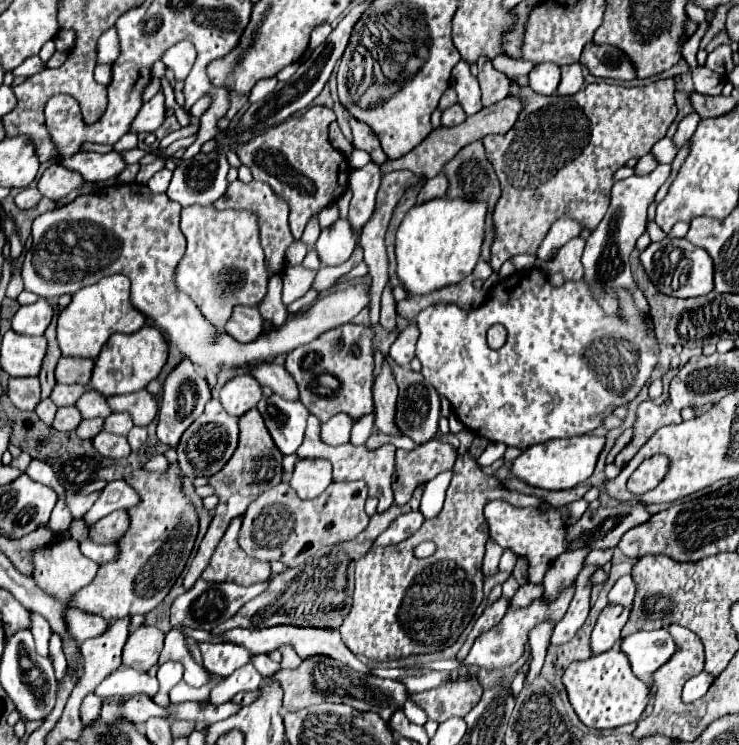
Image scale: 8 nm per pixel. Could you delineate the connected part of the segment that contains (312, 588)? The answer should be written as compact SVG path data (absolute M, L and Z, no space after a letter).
M423 485L417 487L417 491L413 493L411 501L407 505L401 507L389 507L385 513L377 513L371 517L367 529L357 535L351 541L333 545L333 547L323 547L319 549L307 563L301 563L299 567L287 569L283 573L279 573L269 589L265 593L261 593L259 597L255 597L253 601L245 603L239 613L217 625L213 629L215 635L241 627L241 629L263 629L263 627L275 627L275 625L295 625L295 627L341 627L341 623L345 621L345 611L349 611L349 603L353 603L353 573L355 573L355 561L365 555L365 551L369 551L369 547L373 545L373 541L389 527L389 523L401 515L401 513L409 513L409 511L417 511L419 509L419 501L421 501L421 493L423 493Z

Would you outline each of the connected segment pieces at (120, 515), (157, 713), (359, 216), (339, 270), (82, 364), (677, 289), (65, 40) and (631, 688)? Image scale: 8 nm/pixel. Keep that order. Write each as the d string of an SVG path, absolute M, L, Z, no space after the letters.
M125 509L113 511L111 515L99 519L91 529L89 529L89 539L95 543L115 543L129 527L129 517Z
M135 695L131 701L125 703L123 709L125 709L125 715L137 725L145 725L149 717L165 717L165 719L171 717L165 709L155 705L151 697L145 697L145 695Z
M367 163L365 167L351 169L348 188L353 191L353 199L349 205L349 221L353 229L359 229L369 221L375 209L375 195L382 177L380 166L375 163Z
M357 247L355 253L353 253L353 257L342 265L336 267L320 267L311 288L317 292L322 292L330 288L338 278L349 273L361 259L363 259L363 249Z
M61 357L55 369L57 383L81 383L89 385L95 361L85 357Z
M665 237L657 243L651 243L641 253L641 263L653 285L665 295L687 299L687 297L701 297L713 291L713 259L687 239Z
M59 29L57 37L55 37L55 45L57 45L57 51L69 51L75 43L75 31L71 29Z
M619 647L593 655L585 661L573 661L563 675L569 701L579 719L593 729L613 729L619 725L639 721L641 713L649 705L651 689L639 677L633 675L627 655Z

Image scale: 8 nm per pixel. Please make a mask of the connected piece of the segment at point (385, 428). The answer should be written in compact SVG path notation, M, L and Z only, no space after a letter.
M383 359L381 373L375 377L373 397L375 397L375 427L387 435L401 435L395 425L397 383L387 359Z

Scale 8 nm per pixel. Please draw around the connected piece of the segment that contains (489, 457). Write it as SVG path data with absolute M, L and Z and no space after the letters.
M489 442L489 447L483 451L483 455L479 457L479 467L489 467L491 463L495 463L497 459L501 459L503 457L503 453L505 453L505 444L503 443L493 443Z

